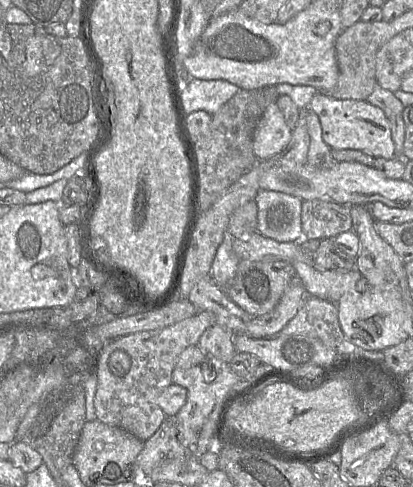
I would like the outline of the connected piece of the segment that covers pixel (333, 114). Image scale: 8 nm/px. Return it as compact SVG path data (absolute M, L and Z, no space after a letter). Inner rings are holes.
M317 92L310 101L310 110L318 116L322 139L329 148L359 150L374 158L396 157L387 117L380 108L371 105L367 100L337 99Z

